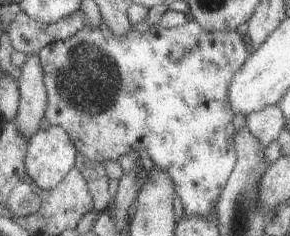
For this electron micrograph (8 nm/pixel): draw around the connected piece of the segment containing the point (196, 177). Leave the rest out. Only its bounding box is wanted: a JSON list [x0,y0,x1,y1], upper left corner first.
[38,19,249,217]

